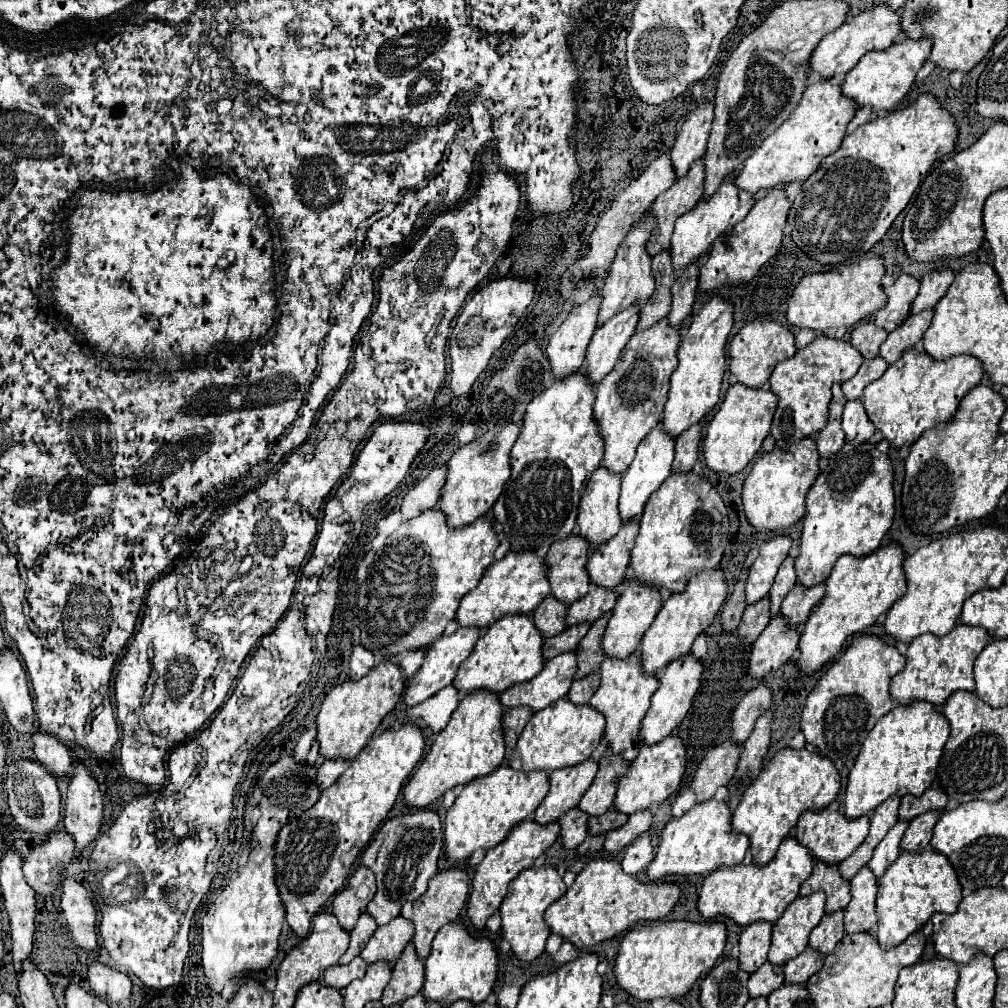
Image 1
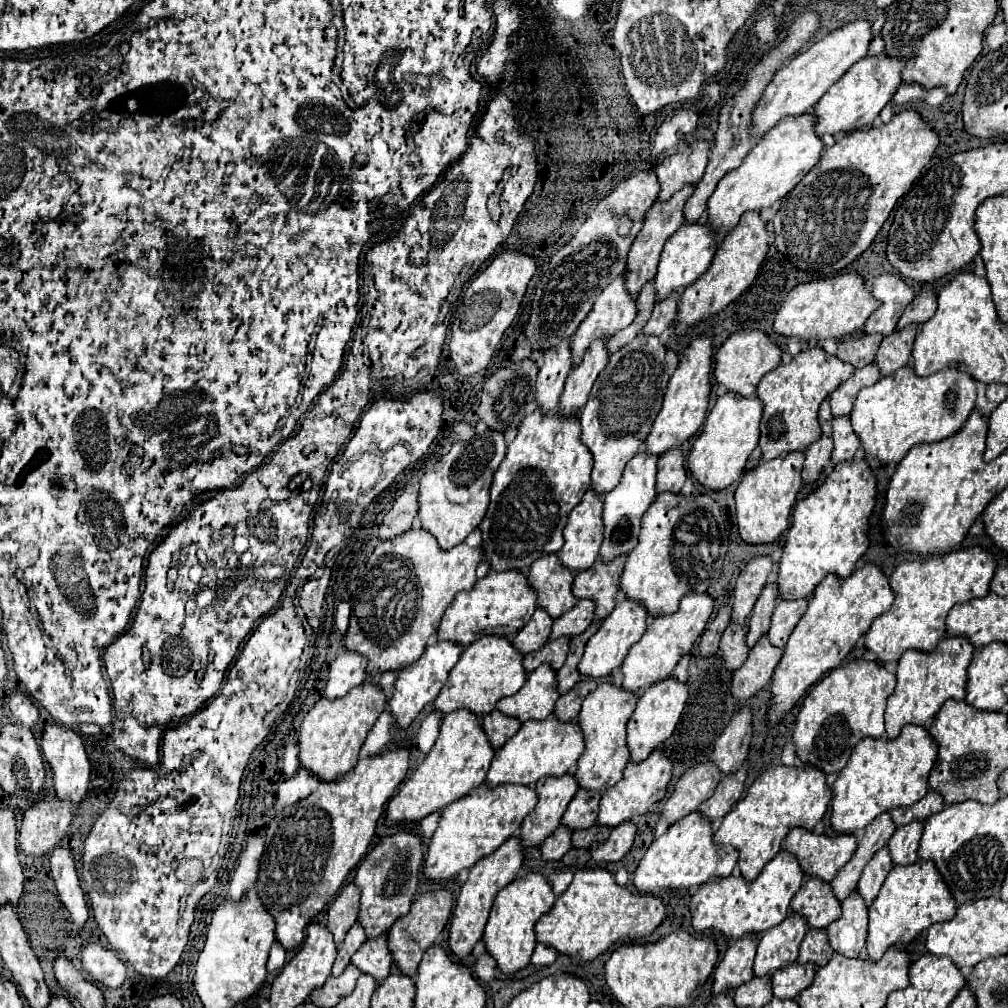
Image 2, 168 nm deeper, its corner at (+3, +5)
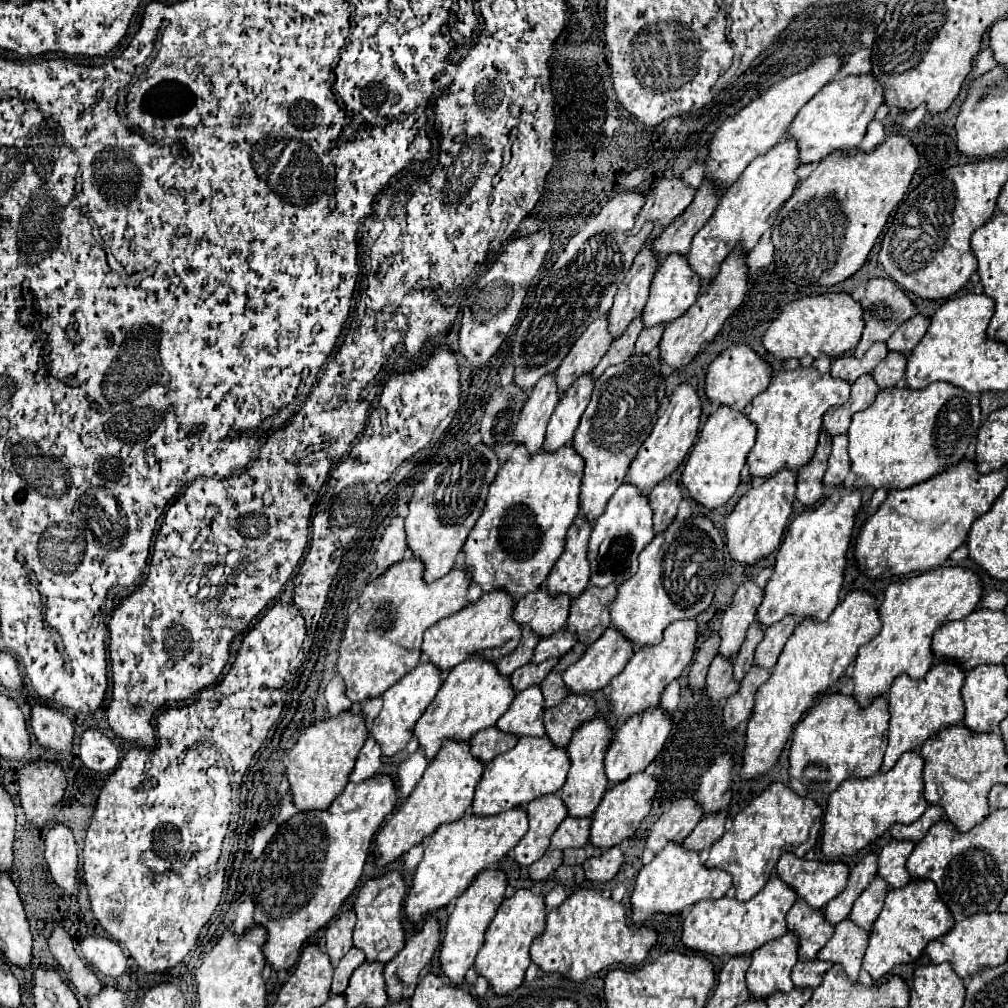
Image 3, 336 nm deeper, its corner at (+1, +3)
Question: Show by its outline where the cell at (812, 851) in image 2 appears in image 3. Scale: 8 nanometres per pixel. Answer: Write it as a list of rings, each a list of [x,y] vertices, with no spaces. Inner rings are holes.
[[[790,851],[778,861],[778,875],[814,909],[826,907],[846,887],[848,871],[844,861],[806,859]]]

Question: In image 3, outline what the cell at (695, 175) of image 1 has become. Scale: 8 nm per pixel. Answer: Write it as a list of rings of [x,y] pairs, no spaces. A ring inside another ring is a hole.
[[[654,225],[650,241],[640,249],[640,253],[634,259],[634,265],[630,267],[630,273],[618,287],[618,293],[614,297],[614,305],[610,309],[610,333],[614,337],[622,335],[628,327],[628,323],[642,313],[646,301],[648,301],[648,291],[650,291],[650,281],[654,279],[654,273],[658,269],[658,261],[654,261],[654,237],[662,233],[664,229],[658,229]]]

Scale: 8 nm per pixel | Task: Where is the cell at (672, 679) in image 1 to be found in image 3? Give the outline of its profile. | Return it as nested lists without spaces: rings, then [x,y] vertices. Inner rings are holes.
[[[654,707],[654,709],[646,709],[646,713],[642,713],[642,717],[630,717],[624,725],[620,725],[616,729],[614,741],[606,753],[606,775],[612,783],[620,783],[624,779],[628,779],[632,773],[644,771],[654,757],[662,751],[668,735],[672,731],[672,717],[670,713],[666,713],[664,709]]]

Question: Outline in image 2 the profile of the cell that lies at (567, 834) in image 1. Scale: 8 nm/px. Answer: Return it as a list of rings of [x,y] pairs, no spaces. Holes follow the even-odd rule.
[[[558,827],[540,847],[542,851],[542,859],[544,861],[558,861],[562,859],[570,849],[572,849],[572,843],[570,843],[570,831],[568,827]]]

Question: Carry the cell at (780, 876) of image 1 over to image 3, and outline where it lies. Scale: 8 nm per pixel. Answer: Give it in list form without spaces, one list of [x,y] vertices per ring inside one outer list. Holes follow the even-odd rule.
[[[770,877],[764,889],[754,895],[750,901],[738,901],[734,897],[722,897],[718,901],[700,901],[690,909],[686,921],[684,921],[684,931],[682,931],[682,941],[686,947],[694,951],[704,951],[712,955],[746,955],[758,949],[760,945],[782,937],[786,933],[786,913],[794,905],[798,897],[778,881],[778,877]]]

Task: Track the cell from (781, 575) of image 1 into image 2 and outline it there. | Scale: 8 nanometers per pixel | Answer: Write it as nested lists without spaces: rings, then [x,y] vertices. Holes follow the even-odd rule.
[[[770,583],[766,585],[766,589],[760,593],[756,605],[754,605],[754,611],[748,619],[748,633],[746,633],[746,643],[748,643],[748,649],[752,649],[756,645],[756,641],[768,631],[768,625],[770,625],[770,617],[772,617],[772,611],[776,607],[776,601],[778,601],[778,595],[776,595],[776,583]]]

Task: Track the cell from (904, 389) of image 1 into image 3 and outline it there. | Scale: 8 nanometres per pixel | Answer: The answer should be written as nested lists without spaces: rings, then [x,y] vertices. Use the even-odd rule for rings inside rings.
[[[932,383],[924,389],[910,389],[910,387],[894,387],[894,389],[880,389],[874,405],[866,411],[858,411],[852,417],[852,425],[848,429],[850,439],[850,461],[852,471],[856,477],[856,487],[888,487],[888,489],[902,489],[916,483],[922,483],[944,467],[960,461],[966,455],[968,443],[974,433],[980,429],[982,413],[978,395],[968,395],[964,389],[958,389],[950,383]]]

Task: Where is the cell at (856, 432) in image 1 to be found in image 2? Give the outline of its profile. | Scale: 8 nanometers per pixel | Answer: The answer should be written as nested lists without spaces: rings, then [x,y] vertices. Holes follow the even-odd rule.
[[[850,417],[834,419],[832,423],[832,439],[834,439],[834,451],[832,451],[832,465],[838,465],[842,461],[850,461],[860,447],[860,441],[856,439],[856,433],[852,431]]]

